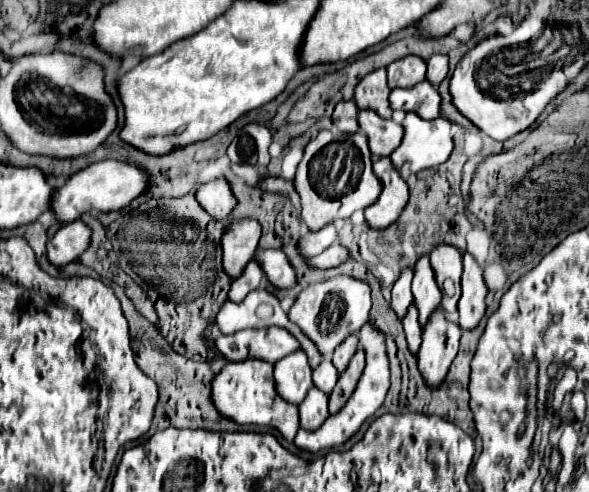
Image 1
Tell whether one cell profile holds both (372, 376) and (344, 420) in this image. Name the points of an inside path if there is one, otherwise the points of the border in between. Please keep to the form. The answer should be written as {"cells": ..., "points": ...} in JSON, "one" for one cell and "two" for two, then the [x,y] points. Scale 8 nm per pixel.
{"cells":"one","points":[[366,387],[354,423],[345,423]]}

